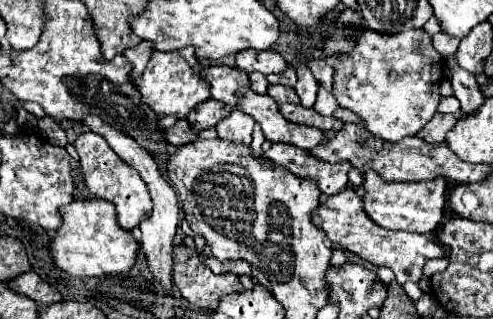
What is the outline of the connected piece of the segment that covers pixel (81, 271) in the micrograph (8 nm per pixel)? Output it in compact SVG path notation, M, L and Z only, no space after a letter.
M98 198L74 200L68 204L68 208L60 208L60 214L64 216L64 224L50 240L50 256L56 268L70 276L92 278L104 274L122 274L134 266L138 244L132 232L118 226L114 204Z

